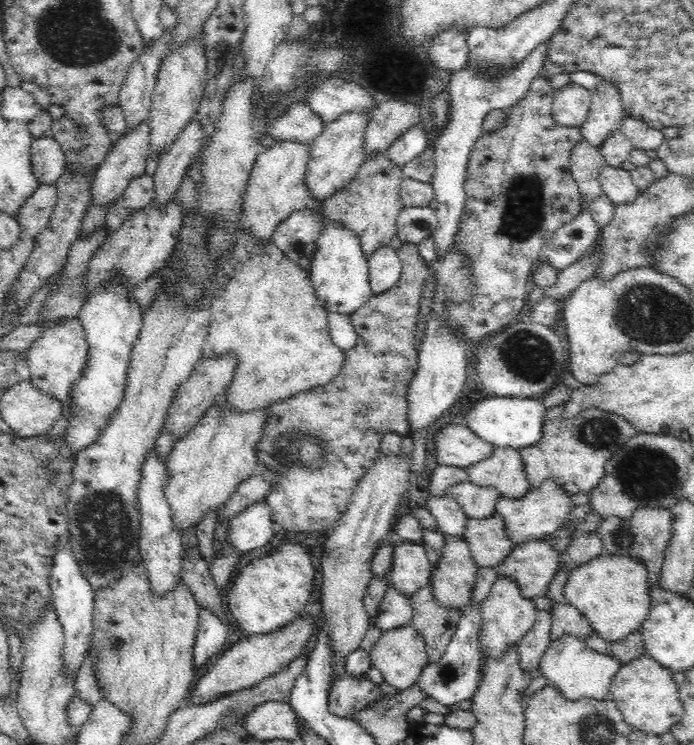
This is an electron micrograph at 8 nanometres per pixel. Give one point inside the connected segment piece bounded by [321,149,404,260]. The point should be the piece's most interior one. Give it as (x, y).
(369, 204)

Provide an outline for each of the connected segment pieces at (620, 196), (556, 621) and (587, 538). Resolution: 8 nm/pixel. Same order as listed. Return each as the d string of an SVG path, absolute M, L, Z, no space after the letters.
M604 167L599 176L599 183L603 193L613 202L614 206L630 204L639 195L631 174L620 167Z
M560 603L553 608L551 613L551 631L552 641L567 633L574 633L578 637L585 638L593 632L590 623L585 616L582 616L570 603Z
M574 531L566 550L560 552L559 568L567 568L572 571L576 566L590 560L591 557L604 553L601 538L599 534L596 534L596 531Z

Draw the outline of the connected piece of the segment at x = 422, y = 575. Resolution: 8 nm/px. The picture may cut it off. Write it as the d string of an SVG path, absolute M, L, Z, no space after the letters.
M397 541L393 548L390 584L404 596L413 595L431 582L433 566L422 545L412 541Z

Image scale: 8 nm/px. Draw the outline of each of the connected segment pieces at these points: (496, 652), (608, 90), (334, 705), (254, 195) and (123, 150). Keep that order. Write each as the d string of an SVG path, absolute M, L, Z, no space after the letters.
M504 573L498 575L498 578L492 585L490 594L488 594L488 596L483 600L481 609L481 625L478 640L482 658L487 655L490 657L500 657L504 652L506 652L506 649L510 648L510 645L517 645L518 642L524 638L524 635L532 628L538 610L532 599L521 595L517 581L513 580L513 577L510 577L509 575L504 575Z
M600 81L591 92L590 108L580 134L590 146L600 147L619 128L626 114L620 91L612 81Z
M345 671L329 687L328 710L339 718L352 719L354 714L382 698L384 694L379 685L372 683L366 674L356 678Z
M278 140L273 146L262 148L256 156L254 166L247 178L243 196L246 222L242 231L251 232L261 240L272 240L276 228L284 223L293 212L311 207L308 178L308 162L312 159L312 143L300 140Z
M147 120L142 124L138 124L136 128L130 128L128 132L120 135L115 139L115 144L106 155L104 163L96 170L96 176L92 180L92 188L90 194L92 195L91 204L97 206L112 206L122 194L131 180L142 176L145 171L145 162L149 152L149 126Z

